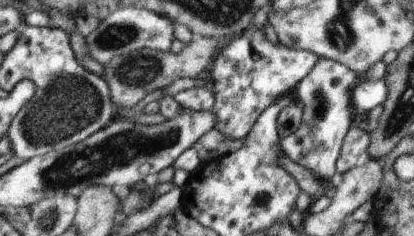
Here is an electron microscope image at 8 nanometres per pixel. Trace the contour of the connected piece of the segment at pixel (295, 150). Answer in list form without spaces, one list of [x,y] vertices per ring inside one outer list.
[[[326,57],[314,65],[314,69],[295,87],[294,100],[303,106],[303,116],[296,133],[280,137],[280,149],[294,163],[314,171],[322,181],[333,184],[337,180],[336,162],[340,148],[354,120],[352,89],[358,79],[356,73],[345,64]]]

